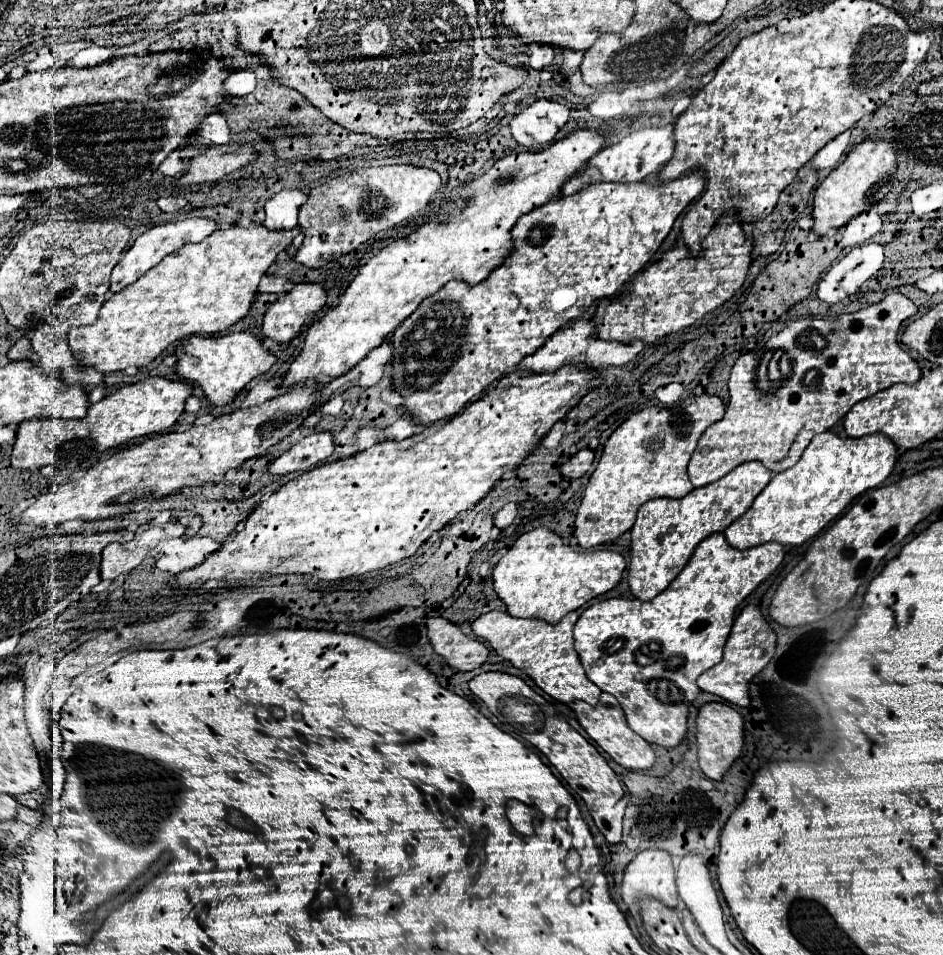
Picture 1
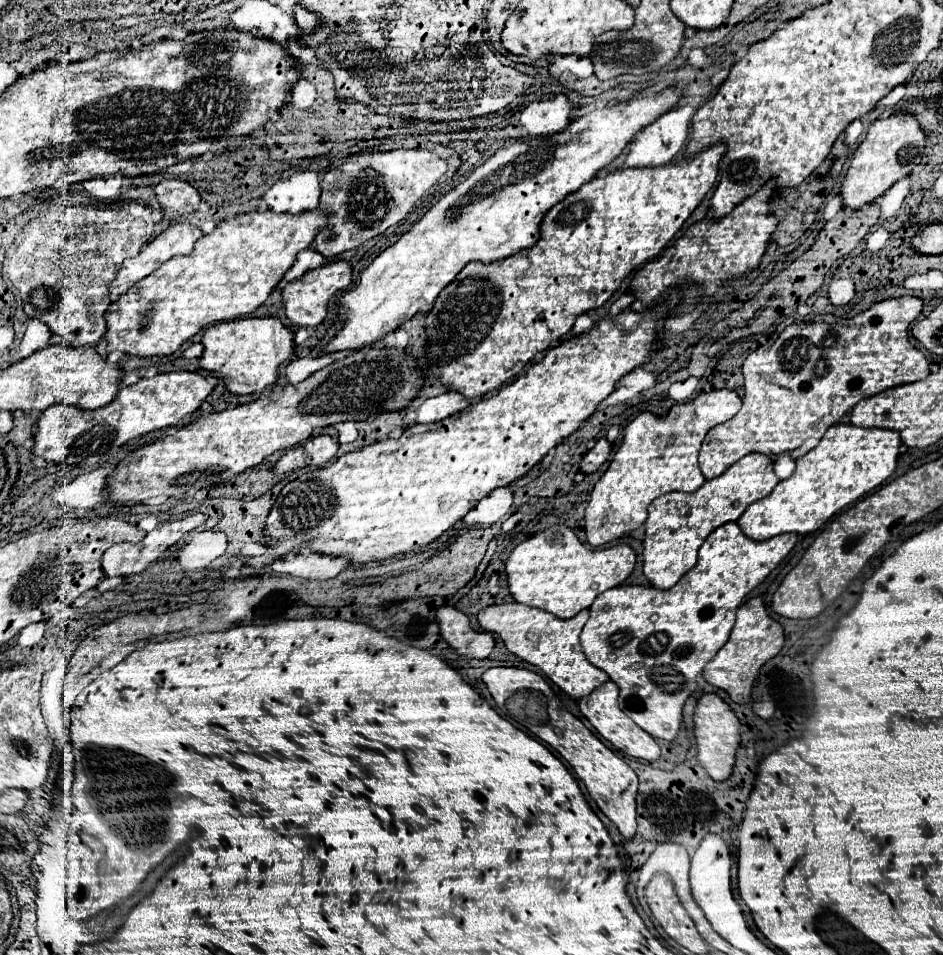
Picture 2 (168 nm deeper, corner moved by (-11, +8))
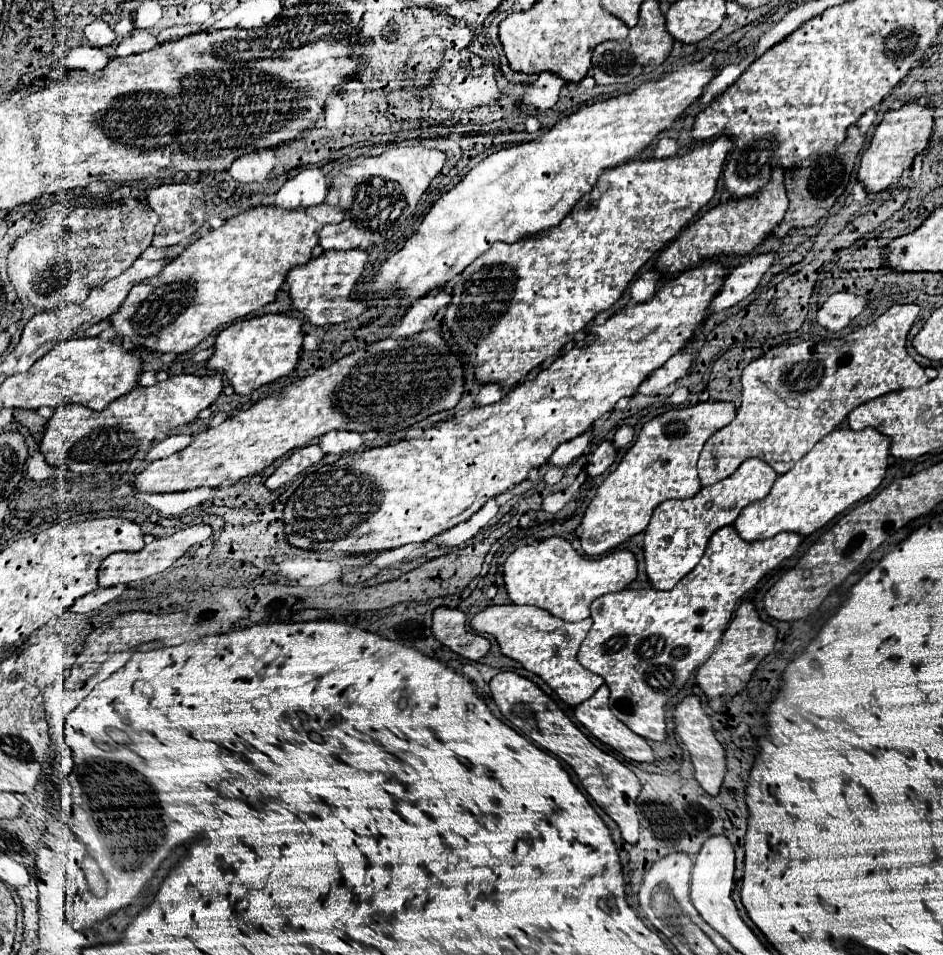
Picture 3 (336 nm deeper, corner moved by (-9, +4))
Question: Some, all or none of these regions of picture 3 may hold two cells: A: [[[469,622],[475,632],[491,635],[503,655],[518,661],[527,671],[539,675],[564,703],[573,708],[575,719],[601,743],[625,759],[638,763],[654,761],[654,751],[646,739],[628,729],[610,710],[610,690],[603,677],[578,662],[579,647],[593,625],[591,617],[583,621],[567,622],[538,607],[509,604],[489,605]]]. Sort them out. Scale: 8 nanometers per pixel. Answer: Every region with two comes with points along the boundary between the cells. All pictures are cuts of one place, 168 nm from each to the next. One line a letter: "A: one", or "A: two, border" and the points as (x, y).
A: two, border (604, 684), (586, 700), (583, 700), (573, 708)

